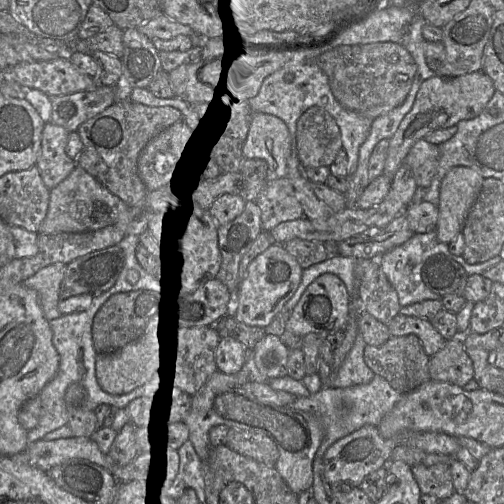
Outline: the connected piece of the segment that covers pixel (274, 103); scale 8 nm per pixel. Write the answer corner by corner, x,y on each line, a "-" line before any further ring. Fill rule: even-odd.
291,60
281,69
267,76
261,83
258,93
252,96
255,109
280,118
286,124
293,140
296,123
301,114
315,105
325,107
326,97
333,97
337,101
332,94
328,77
321,68
316,63
293,64
-
287,73
293,74
293,80
290,83
284,80

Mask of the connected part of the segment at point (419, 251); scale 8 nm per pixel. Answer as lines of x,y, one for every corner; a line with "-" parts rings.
431,230
426,233
414,234
414,236
407,240
405,243
382,254
382,270
388,278
389,282
395,288
401,307
424,300
442,300
441,296
431,291
425,285
421,276
424,261
428,257
435,254
444,254
452,258
464,268
469,276
472,274
483,275
486,270
502,260
500,255
497,255
482,263
469,264
465,261
462,255
454,255
450,252
448,244
443,243
438,239
436,230

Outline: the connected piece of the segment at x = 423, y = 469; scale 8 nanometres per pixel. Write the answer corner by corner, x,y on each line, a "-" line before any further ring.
448,463
434,465
417,464
412,466
412,472
422,494
431,494
440,501
454,492
451,466

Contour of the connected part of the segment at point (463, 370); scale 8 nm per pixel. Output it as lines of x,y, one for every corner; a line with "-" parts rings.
462,336
448,339
429,359
430,378
464,387
474,377
473,363
467,354

